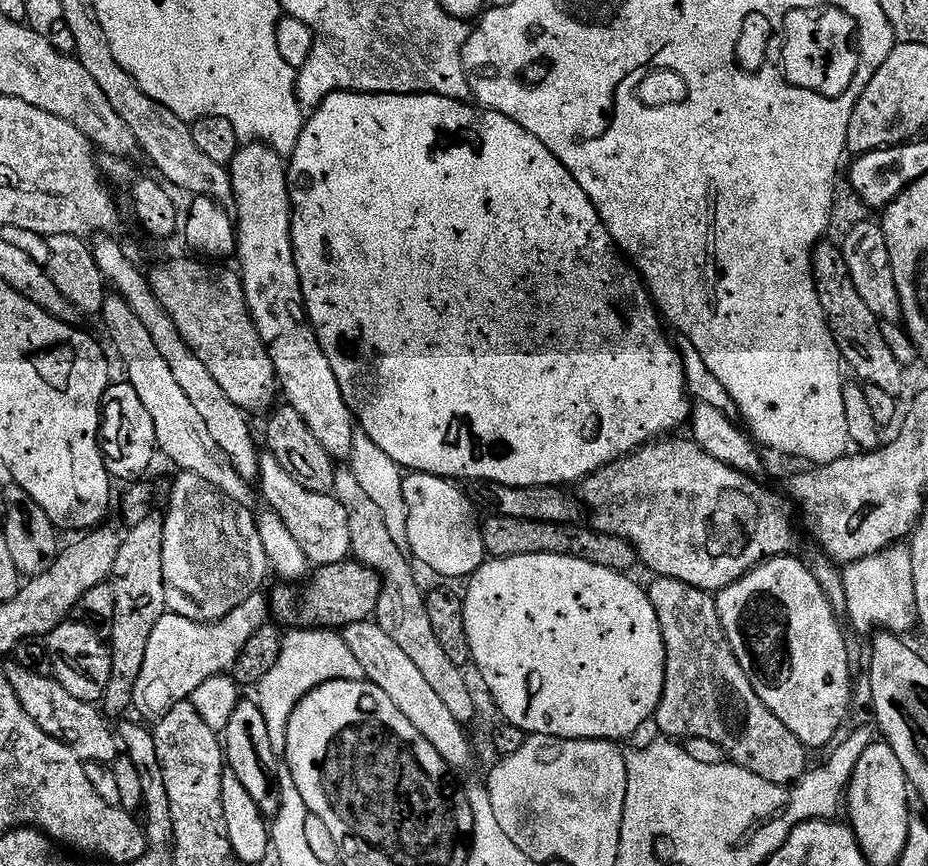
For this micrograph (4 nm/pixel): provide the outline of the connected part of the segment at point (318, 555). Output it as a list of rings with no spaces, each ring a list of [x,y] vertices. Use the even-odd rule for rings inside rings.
[[[270,454],[260,457],[258,492],[262,500],[268,503],[265,505],[276,512],[282,522],[286,522],[286,530],[290,530],[294,542],[302,546],[302,554],[306,554],[313,565],[333,564],[349,559],[349,519],[346,518],[344,507],[332,494],[314,494],[314,490],[306,490],[306,486],[302,486],[295,478],[290,478],[290,474],[278,466],[278,458]]]

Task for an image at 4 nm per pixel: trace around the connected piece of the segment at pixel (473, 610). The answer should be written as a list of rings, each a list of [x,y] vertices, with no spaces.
[[[526,554],[525,556],[502,556],[499,558],[489,559],[478,571],[467,581],[468,593],[463,593],[464,617],[466,618],[466,638],[470,642],[472,651],[472,664],[474,668],[480,671],[480,676],[484,679],[484,684],[488,687],[488,692],[492,695],[492,700],[496,703],[496,708],[501,712],[503,719],[507,723],[518,726],[525,732],[534,736],[553,736],[563,740],[610,740],[613,742],[624,742],[627,736],[632,736],[644,723],[651,721],[656,714],[656,707],[662,698],[664,689],[664,679],[666,678],[666,648],[662,642],[662,630],[658,626],[658,614],[650,602],[647,591],[643,587],[632,581],[631,575],[614,570],[606,570],[606,566],[594,566],[594,562],[582,562],[582,558],[573,556],[563,556],[562,554]]]

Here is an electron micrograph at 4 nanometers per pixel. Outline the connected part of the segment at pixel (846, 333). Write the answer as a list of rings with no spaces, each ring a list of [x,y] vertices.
[[[839,243],[817,244],[812,252],[812,277],[818,290],[818,302],[822,302],[822,310],[826,322],[836,339],[836,345],[840,351],[840,359],[845,365],[852,367],[852,372],[857,381],[865,385],[873,384],[886,390],[886,394],[894,397],[901,395],[904,388],[904,374],[906,368],[894,358],[892,351],[886,346],[880,329],[881,321],[862,302],[858,289],[854,287],[854,281],[850,278],[850,269],[846,266],[844,249]]]

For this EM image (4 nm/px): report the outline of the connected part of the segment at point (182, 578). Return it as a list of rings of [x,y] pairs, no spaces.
[[[180,472],[177,477],[168,496],[162,542],[162,574],[168,611],[177,612],[182,618],[212,624],[215,620],[226,618],[226,614],[242,606],[246,598],[265,587],[264,575],[269,575],[270,565],[266,550],[262,550],[262,538],[258,534],[255,515],[249,509],[234,502],[222,490],[210,486],[206,478],[198,478],[198,474]]]

